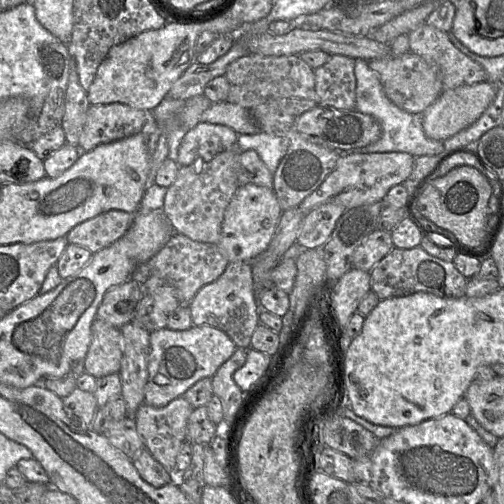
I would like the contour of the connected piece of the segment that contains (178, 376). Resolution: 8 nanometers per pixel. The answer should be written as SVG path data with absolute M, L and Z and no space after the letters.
M193 325L183 331L165 327L151 332L144 403L154 407L168 405L174 399L183 396L197 381L213 377L236 348L233 340L225 332L210 325Z

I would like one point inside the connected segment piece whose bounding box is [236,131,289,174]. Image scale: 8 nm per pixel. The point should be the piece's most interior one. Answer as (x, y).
(271, 149)

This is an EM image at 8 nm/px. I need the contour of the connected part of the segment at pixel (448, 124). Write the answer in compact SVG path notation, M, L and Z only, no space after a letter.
M486 81L473 85L462 85L454 89L444 89L421 115L422 127L426 137L444 141L472 125L494 100L495 85Z

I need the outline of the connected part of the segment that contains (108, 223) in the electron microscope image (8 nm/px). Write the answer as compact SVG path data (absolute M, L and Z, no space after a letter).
M109 210L76 225L65 238L68 244L85 247L94 254L121 238L131 227L135 215Z

